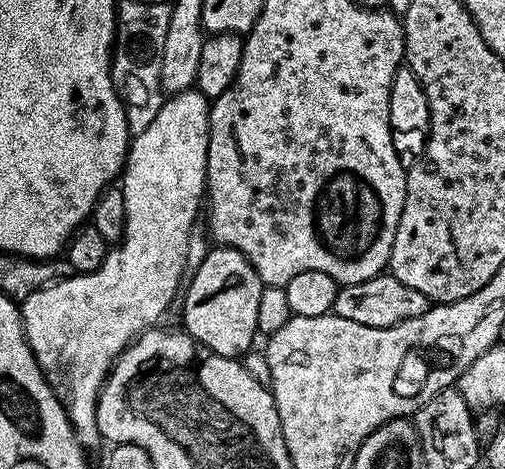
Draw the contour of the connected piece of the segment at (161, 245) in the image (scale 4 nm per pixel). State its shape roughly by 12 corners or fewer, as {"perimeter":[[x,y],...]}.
{"perimeter":[[172,93],[134,134],[125,231],[33,291],[23,333],[77,439],[184,284],[211,107]]}

